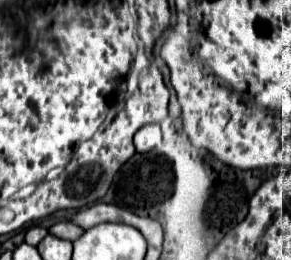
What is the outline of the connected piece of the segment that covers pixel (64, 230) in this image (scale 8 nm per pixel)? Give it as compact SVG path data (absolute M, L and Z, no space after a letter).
M60 221L60 223L56 223L56 225L50 227L50 233L56 235L56 237L60 237L60 239L76 241L76 239L84 233L84 229L80 229L80 227L74 225L72 221Z

